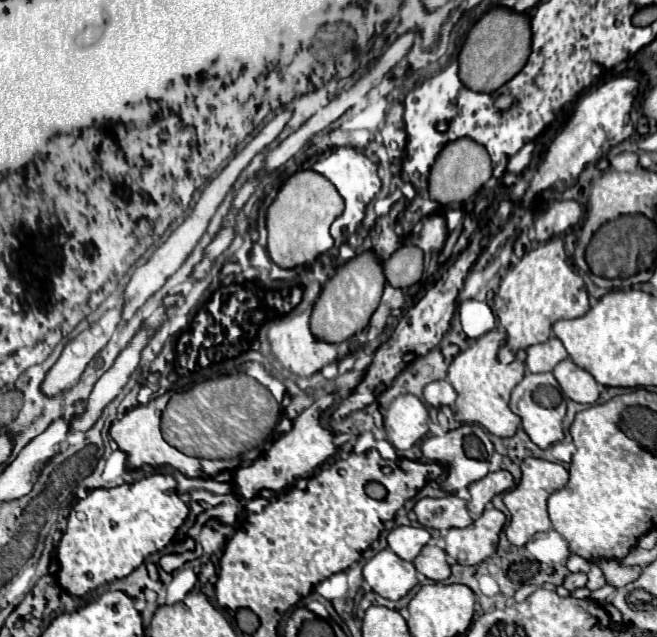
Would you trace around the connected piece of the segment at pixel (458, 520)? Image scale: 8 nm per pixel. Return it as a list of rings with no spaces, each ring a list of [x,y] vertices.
[[[448,494],[444,498],[422,498],[416,502],[414,512],[424,528],[450,530],[472,524],[466,500],[458,498],[456,494]]]

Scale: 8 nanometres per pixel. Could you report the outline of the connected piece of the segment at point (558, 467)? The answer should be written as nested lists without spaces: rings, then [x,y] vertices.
[[[526,458],[522,462],[522,480],[516,488],[504,494],[504,504],[510,510],[510,524],[506,528],[508,542],[514,546],[524,546],[536,532],[546,532],[552,524],[546,510],[546,500],[552,492],[564,488],[568,482],[568,470],[560,462],[548,462],[540,458]]]

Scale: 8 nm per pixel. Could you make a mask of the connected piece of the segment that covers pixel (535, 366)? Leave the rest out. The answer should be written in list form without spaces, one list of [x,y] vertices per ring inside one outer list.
[[[550,338],[548,342],[534,344],[526,352],[528,352],[526,368],[530,372],[550,372],[550,370],[554,370],[554,366],[558,362],[568,358],[568,352],[558,338]]]

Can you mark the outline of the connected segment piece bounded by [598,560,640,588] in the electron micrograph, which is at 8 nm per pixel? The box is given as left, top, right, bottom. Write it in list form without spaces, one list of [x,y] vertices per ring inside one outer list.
[[[600,560],[598,566],[606,574],[606,580],[616,588],[626,586],[626,582],[632,582],[640,574],[640,568],[626,568],[616,560]]]

